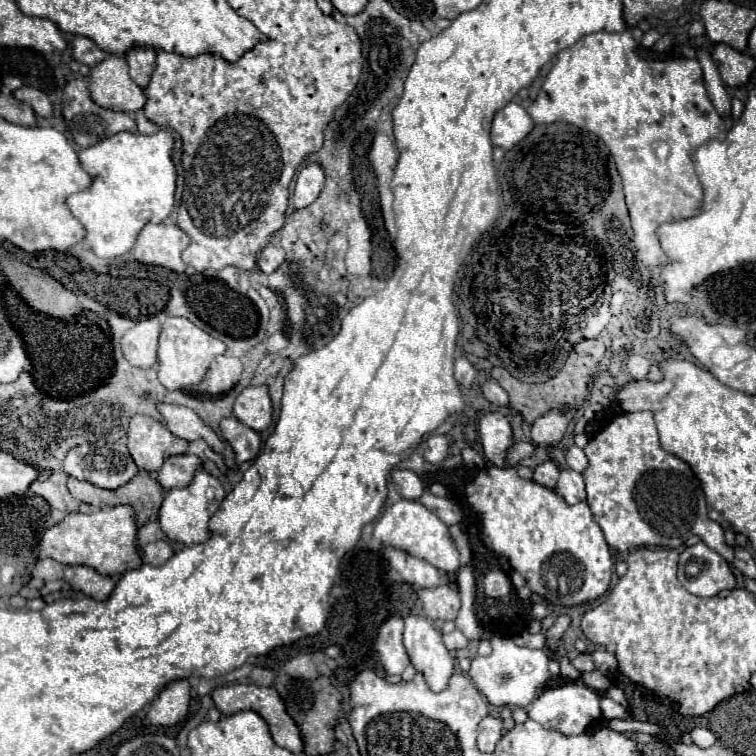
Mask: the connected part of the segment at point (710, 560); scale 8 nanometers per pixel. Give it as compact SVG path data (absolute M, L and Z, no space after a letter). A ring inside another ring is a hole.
M697 542L681 552L677 578L695 596L715 596L721 590L737 586L731 564L705 542Z

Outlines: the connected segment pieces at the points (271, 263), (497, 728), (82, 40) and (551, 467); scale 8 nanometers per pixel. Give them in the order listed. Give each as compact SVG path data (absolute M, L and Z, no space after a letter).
M267 246L261 250L261 256L257 260L257 266L259 270L263 270L265 274L271 274L275 272L281 264L285 262L285 252L281 246Z
M485 716L479 724L479 734L477 734L477 746L481 752L493 752L499 738L503 732L503 722L493 716Z
M75 36L73 44L71 44L71 50L73 50L73 58L77 62L87 64L87 66L95 66L107 56L105 50L101 50L93 40L89 40L85 36Z
M551 460L539 464L539 466L535 468L535 472L533 472L533 482L541 484L541 486L545 486L545 488L551 488L551 490L555 488L557 478L559 478L559 468L557 468L555 462L551 462Z

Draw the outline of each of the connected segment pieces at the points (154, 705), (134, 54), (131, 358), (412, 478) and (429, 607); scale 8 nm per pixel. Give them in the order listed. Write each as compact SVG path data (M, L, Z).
M179 678L169 682L157 698L149 704L147 722L151 726L175 726L189 712L191 702L191 686L187 678Z
M135 46L131 50L127 50L125 54L127 64L129 64L129 74L135 82L139 82L139 86L147 86L151 72L155 68L155 50L151 46Z
M145 318L135 322L131 330L121 338L121 350L127 362L139 368L157 366L157 340L159 340L161 322L159 318Z
M395 468L391 472L391 478L393 478L393 486L395 490L403 496L403 498L409 498L409 500L417 500L423 492L423 482L419 480L419 476L413 472L413 470L407 470L407 468Z
M439 570L439 586L421 588L419 600L423 602L423 612L433 620L455 620L461 608L461 599L457 585L448 580L447 574Z

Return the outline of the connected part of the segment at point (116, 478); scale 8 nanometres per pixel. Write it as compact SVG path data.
M97 440L95 444L81 444L81 446L71 448L67 452L61 468L71 478L85 480L99 488L109 488L109 490L115 490L115 488L127 484L137 474L137 466L135 466L131 454L127 452L127 446L123 442L105 442L105 440Z

